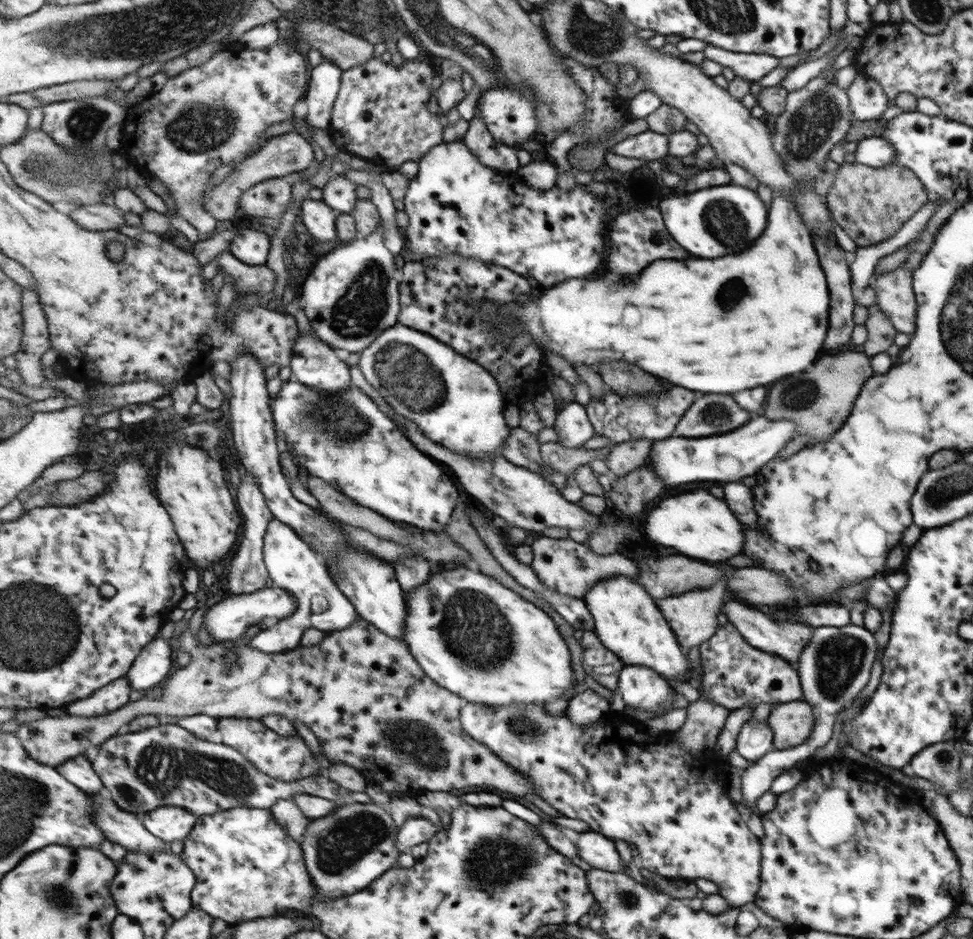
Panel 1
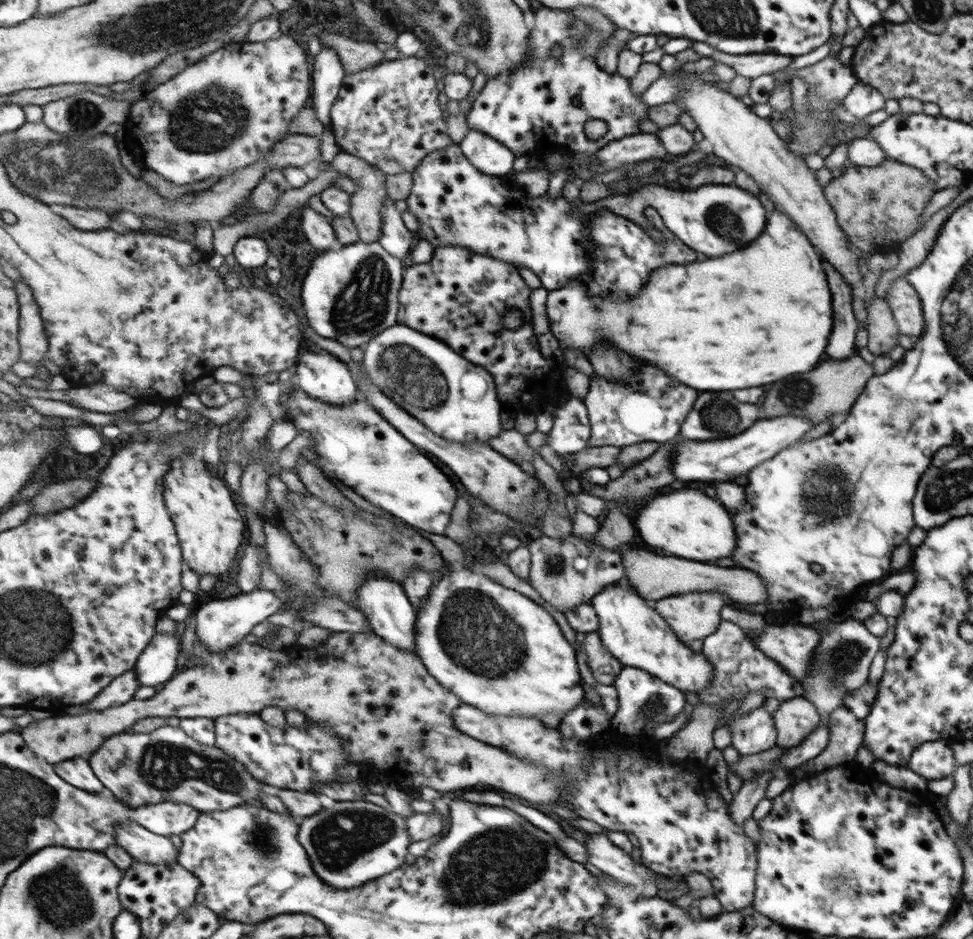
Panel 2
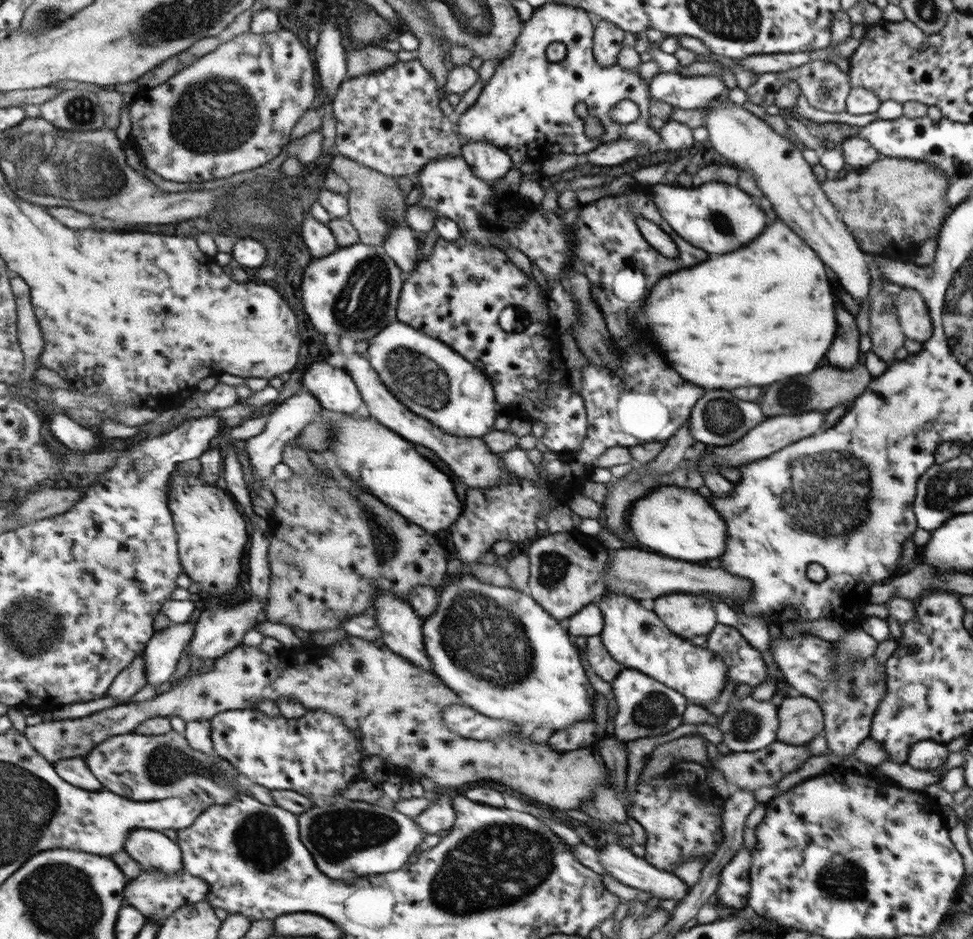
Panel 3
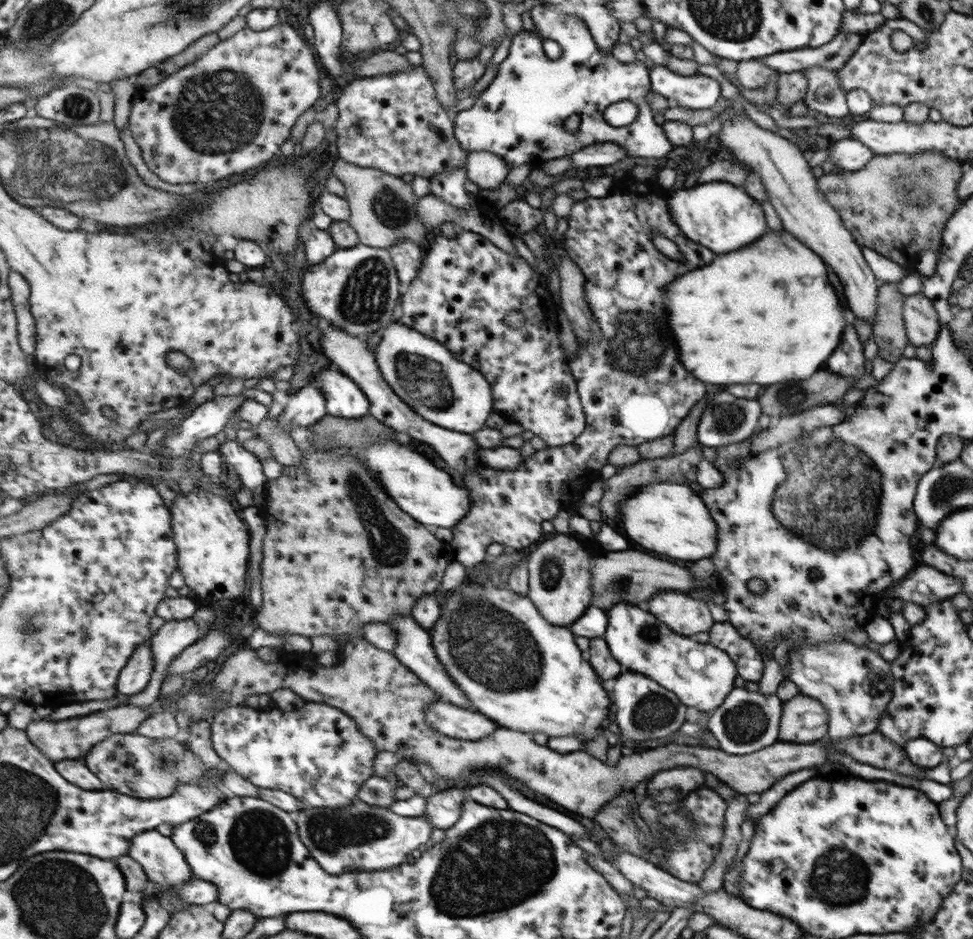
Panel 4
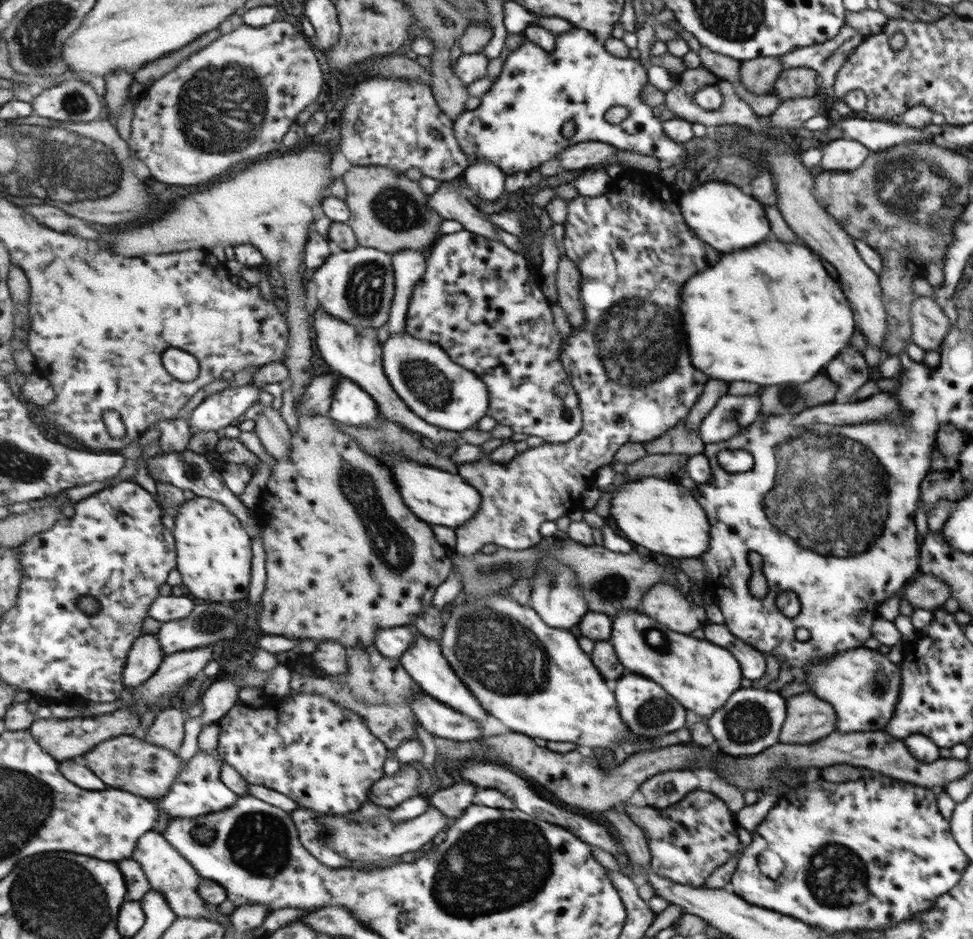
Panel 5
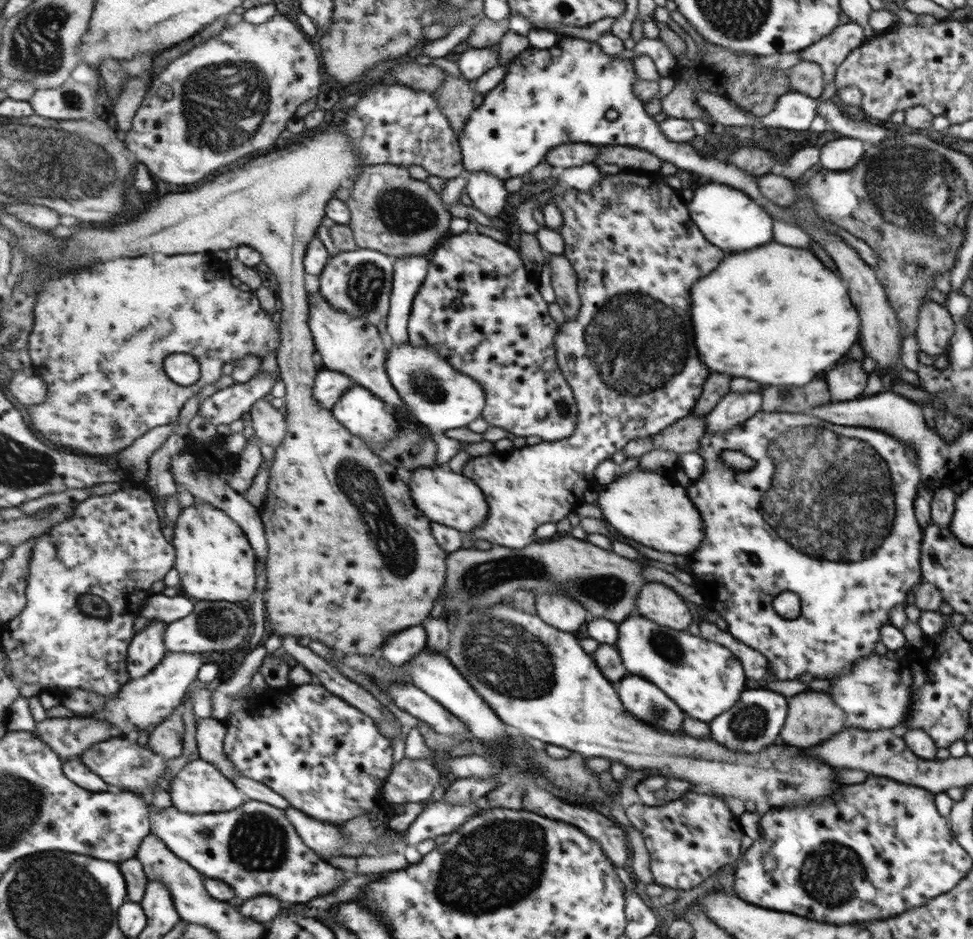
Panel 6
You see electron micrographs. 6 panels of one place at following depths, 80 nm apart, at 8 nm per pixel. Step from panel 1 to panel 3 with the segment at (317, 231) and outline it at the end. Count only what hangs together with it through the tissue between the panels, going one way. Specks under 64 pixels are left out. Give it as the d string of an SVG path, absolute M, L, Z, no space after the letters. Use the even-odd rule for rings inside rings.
M312 215L303 220L301 235L314 259L325 258L340 247L328 225L315 220Z

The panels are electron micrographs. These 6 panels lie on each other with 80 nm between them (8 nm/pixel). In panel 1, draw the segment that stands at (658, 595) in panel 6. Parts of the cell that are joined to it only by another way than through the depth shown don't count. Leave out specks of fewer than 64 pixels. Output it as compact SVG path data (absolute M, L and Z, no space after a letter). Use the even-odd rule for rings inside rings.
M725 563L720 566L724 576L714 582L714 586L708 589L701 589L699 591L687 591L681 595L675 595L667 597L666 599L656 599L658 607L661 609L662 615L669 622L670 628L674 631L674 636L677 638L677 642L686 651L689 647L699 646L706 643L707 640L713 636L715 632L715 626L717 626L717 614L721 610L721 604L723 604L723 596L725 596L725 583L724 580L728 574L725 572L731 572L737 567L732 567Z

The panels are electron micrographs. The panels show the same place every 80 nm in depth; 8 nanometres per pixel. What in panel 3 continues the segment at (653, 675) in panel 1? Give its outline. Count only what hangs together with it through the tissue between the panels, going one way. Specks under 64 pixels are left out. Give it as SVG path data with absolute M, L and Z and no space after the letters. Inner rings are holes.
M622 668L616 678L609 683L617 705L613 717L614 731L611 735L617 740L626 743L636 738L659 736L681 724L686 697L675 692L675 689L667 688L667 685L632 668Z

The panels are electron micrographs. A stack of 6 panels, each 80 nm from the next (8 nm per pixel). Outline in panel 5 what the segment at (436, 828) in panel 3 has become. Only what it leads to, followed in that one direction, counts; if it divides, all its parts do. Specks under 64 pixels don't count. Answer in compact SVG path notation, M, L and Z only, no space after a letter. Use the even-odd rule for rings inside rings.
M455 782L444 789L433 789L428 794L431 805L441 809L454 822L474 803L479 787L468 782Z

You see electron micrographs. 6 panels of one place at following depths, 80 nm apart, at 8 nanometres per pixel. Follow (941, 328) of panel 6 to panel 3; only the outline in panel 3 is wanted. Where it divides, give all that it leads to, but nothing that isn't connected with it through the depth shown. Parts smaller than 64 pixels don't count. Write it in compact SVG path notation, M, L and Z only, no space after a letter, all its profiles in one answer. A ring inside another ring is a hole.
M901 289L894 295L898 323L909 340L926 342L932 335L932 320L926 301L915 289Z

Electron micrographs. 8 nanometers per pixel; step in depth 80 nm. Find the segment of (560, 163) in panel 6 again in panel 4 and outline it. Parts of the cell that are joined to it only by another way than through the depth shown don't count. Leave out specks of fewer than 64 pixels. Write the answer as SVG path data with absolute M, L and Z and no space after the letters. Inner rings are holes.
M593 143L571 154L571 166L575 168L587 168L587 166L604 167L622 160L626 149L613 143Z

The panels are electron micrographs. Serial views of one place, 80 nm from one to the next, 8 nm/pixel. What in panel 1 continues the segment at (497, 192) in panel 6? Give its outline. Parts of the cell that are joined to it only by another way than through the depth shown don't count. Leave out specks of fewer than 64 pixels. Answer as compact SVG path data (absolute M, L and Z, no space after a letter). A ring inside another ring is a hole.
M478 103L475 105L475 116L469 121L469 129L463 141L471 149L472 154L479 157L483 165L495 171L515 175L521 168L513 148L499 142L480 118Z

